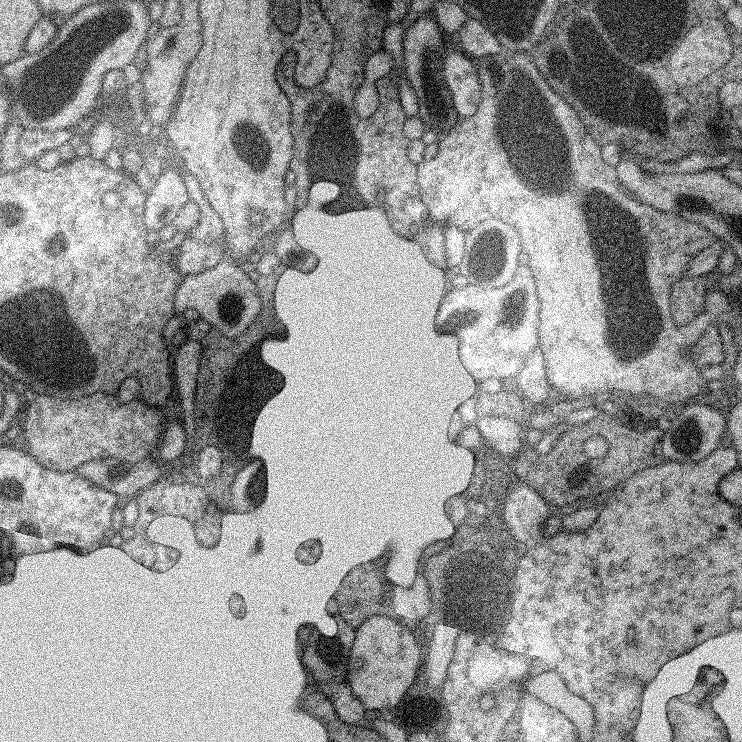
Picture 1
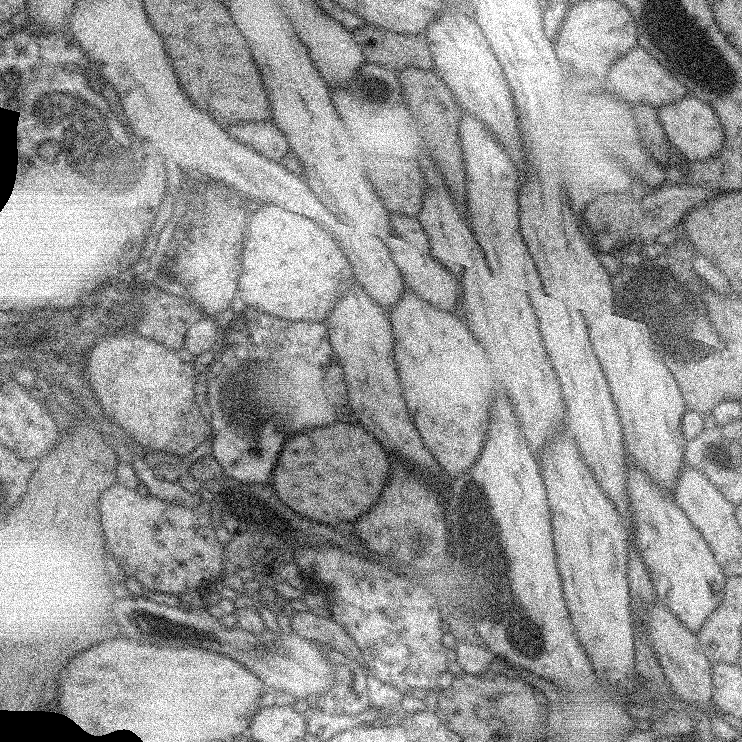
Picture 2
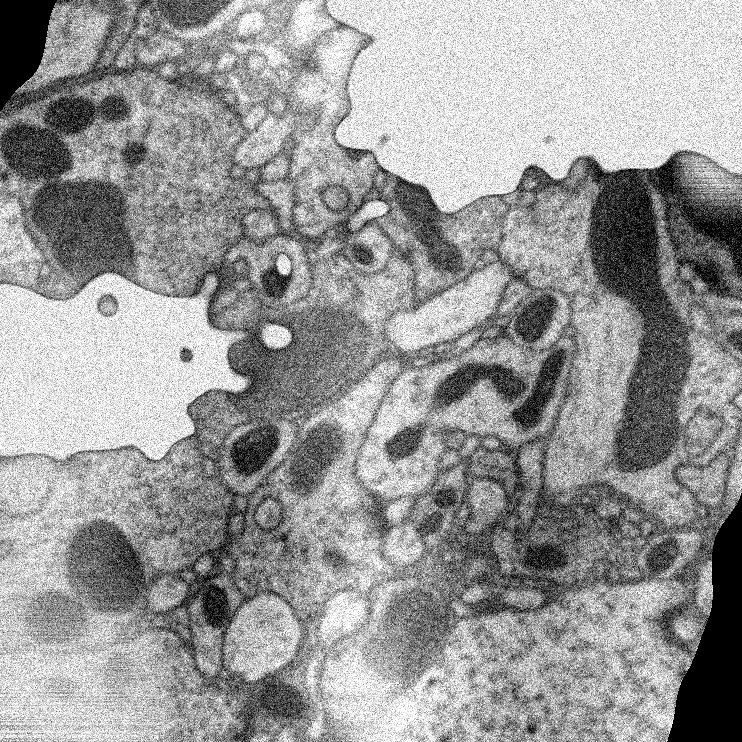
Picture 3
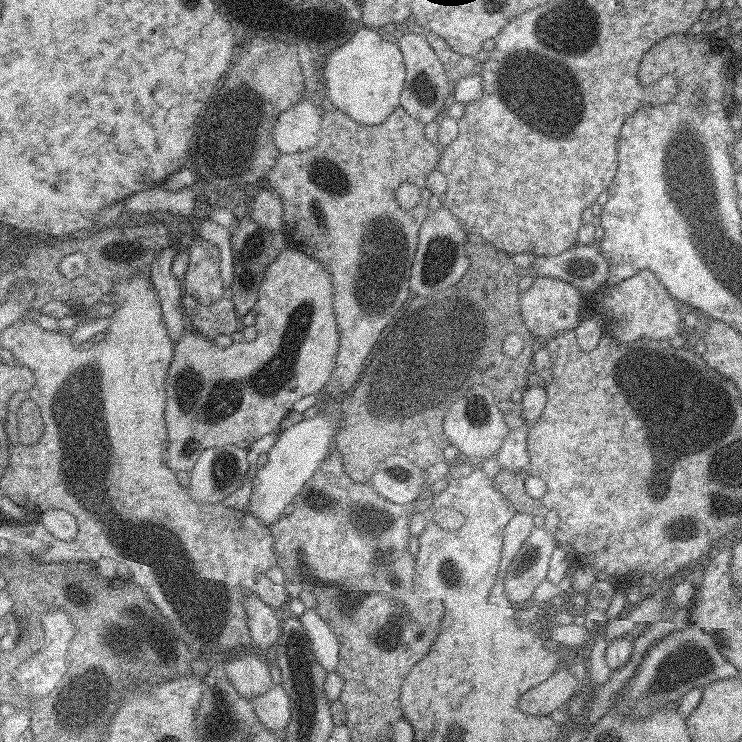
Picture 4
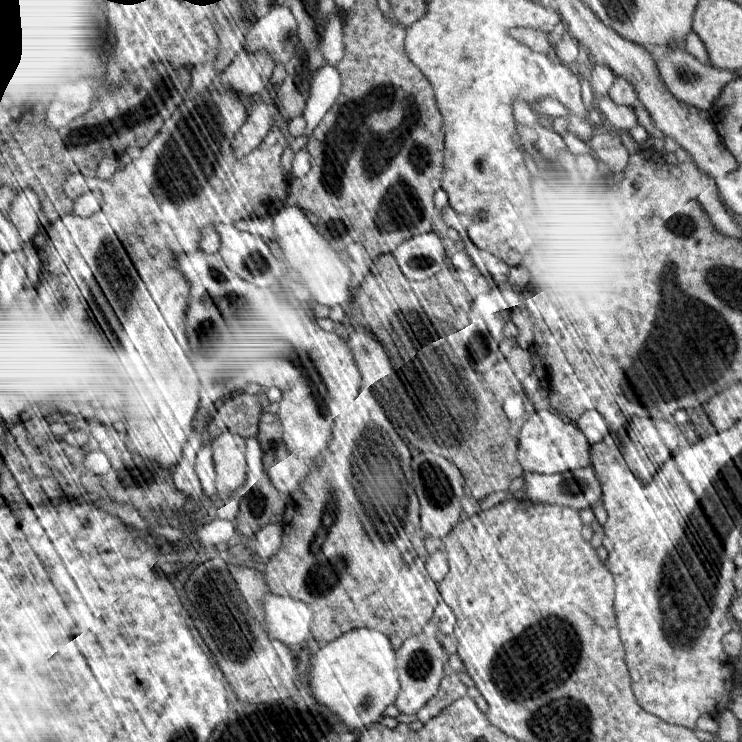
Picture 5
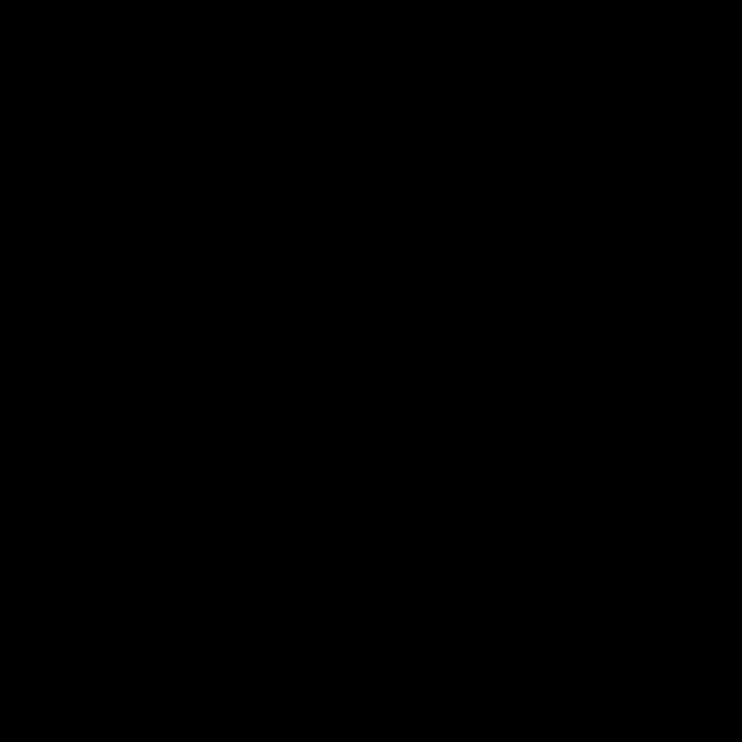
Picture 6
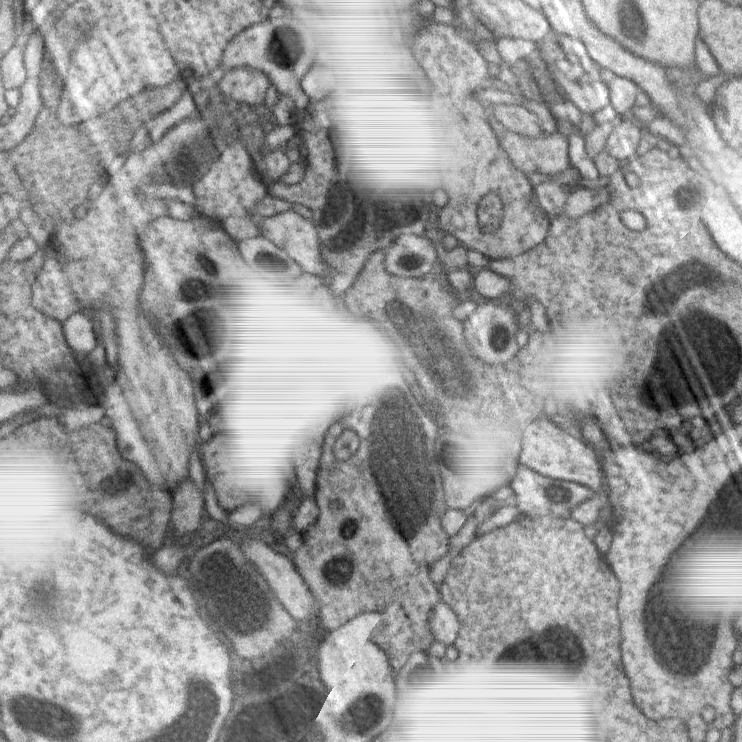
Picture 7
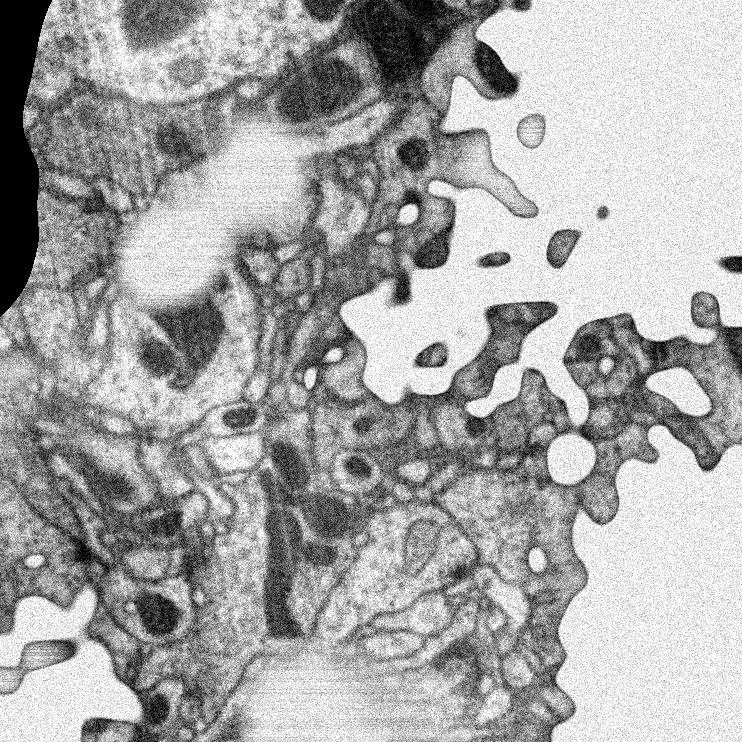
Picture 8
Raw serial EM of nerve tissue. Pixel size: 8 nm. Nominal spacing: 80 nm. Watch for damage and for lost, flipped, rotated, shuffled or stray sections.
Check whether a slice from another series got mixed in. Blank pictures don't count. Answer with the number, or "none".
2

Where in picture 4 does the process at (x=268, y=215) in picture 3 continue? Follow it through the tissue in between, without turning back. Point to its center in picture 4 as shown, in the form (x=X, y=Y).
(x=513, y=456)

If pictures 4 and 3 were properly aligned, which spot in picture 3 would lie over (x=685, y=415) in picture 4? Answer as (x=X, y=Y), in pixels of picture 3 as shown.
(x=78, y=216)

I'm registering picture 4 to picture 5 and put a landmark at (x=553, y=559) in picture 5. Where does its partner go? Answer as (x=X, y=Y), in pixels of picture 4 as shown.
(x=555, y=193)

